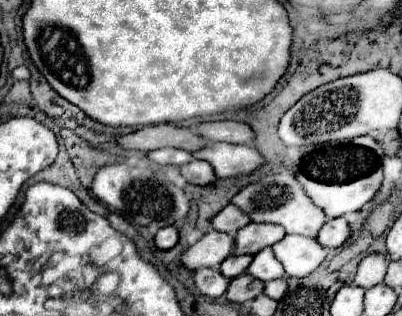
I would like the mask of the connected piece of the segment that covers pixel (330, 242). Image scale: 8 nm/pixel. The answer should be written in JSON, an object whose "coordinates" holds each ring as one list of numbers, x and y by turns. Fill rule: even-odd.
{"coordinates":[[333,218,319,230,319,244,327,248,339,248,351,238,351,226,345,218]]}

